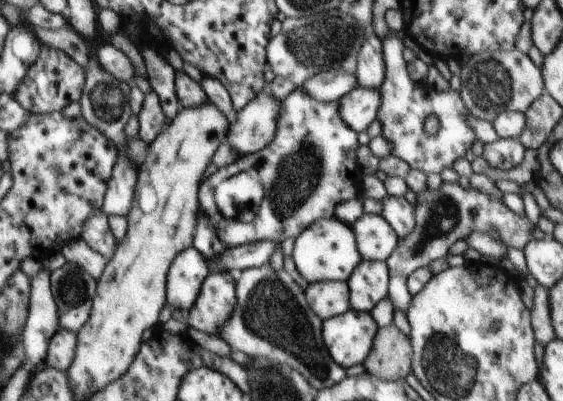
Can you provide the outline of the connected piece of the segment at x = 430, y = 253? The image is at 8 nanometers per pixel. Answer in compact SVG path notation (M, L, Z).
M443 182L439 190L427 189L421 195L418 195L418 201L415 209L415 226L413 232L409 233L409 236L399 239L393 254L385 261L389 267L389 288L388 288L388 298L393 301L394 310L401 309L406 312L412 301L412 294L408 289L408 278L412 272L415 270L429 267L429 264L437 258L443 258L447 256L449 249L455 242L464 240L467 235L475 230L489 234L491 228L500 232L501 238L503 239L503 244L507 246L513 246L515 248L523 249L524 246L533 239L531 236L531 231L535 226L527 219L526 216L517 216L514 212L511 212L507 205L503 201L496 200L494 196L483 194L475 189L464 190L457 183L447 183Z

